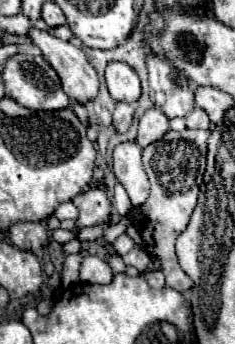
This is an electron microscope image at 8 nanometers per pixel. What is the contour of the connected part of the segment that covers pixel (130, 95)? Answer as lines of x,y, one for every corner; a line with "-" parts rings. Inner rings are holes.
109,62
105,68
105,80
109,94
117,102
137,102
141,96
141,84
135,70
125,62

